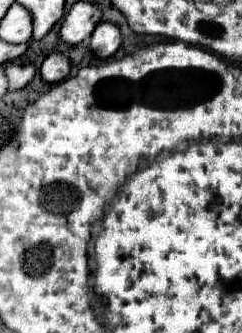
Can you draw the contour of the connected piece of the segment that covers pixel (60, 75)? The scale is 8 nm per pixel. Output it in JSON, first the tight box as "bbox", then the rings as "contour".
{"bbox":[41,53,71,83],"contour":[[[51,53],[41,65],[41,79],[43,83],[61,83],[67,79],[69,71],[71,71],[69,59],[59,53]]]}

